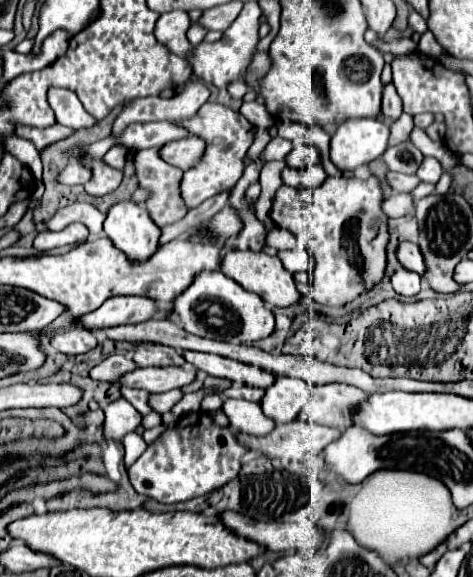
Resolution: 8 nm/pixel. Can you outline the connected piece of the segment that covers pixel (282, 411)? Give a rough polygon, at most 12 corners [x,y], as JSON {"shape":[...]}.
{"shape":[[276,378],[260,402],[276,422],[292,422],[308,388],[298,378]]}

